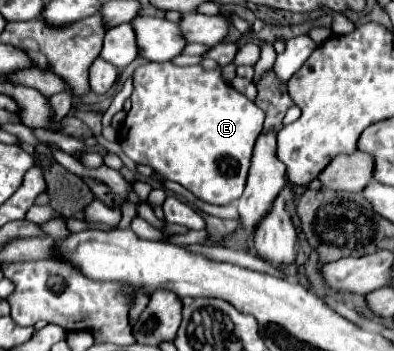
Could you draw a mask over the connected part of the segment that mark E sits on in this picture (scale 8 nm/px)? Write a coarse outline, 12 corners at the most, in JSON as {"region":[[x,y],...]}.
{"region":[[221,67],[133,73],[123,151],[197,199],[243,195],[263,111]]}

